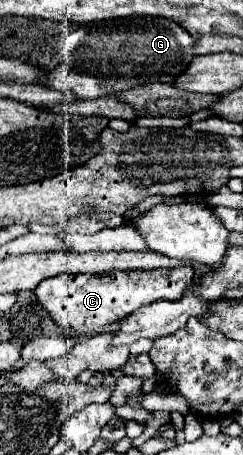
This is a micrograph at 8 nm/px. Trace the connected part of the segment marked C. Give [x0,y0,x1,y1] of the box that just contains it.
[36,265,194,335]

